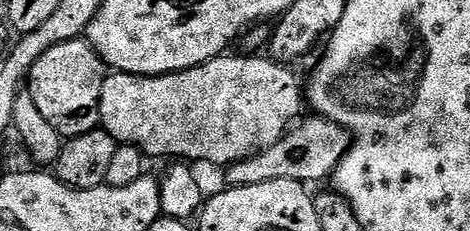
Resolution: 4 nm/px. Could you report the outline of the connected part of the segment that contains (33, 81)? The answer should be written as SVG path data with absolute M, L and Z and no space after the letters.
M84 38L55 45L35 61L29 71L27 94L33 98L39 113L65 139L74 139L101 127L99 101L107 68L97 51Z

